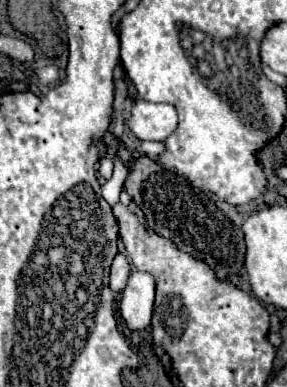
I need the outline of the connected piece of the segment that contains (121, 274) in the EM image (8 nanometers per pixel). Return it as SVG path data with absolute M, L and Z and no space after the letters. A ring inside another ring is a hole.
M117 254L113 260L113 266L111 266L111 288L115 292L121 292L127 286L129 274L131 274L131 268L129 268L127 258L123 254Z

